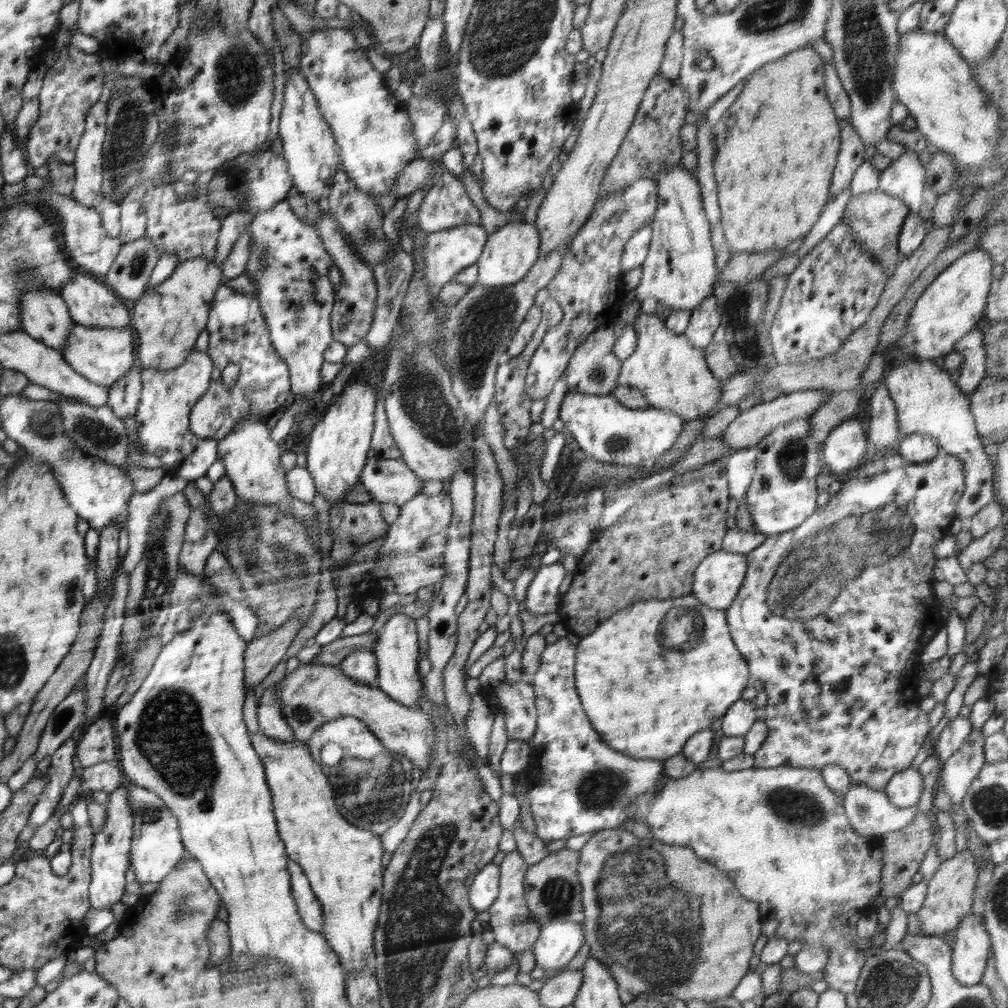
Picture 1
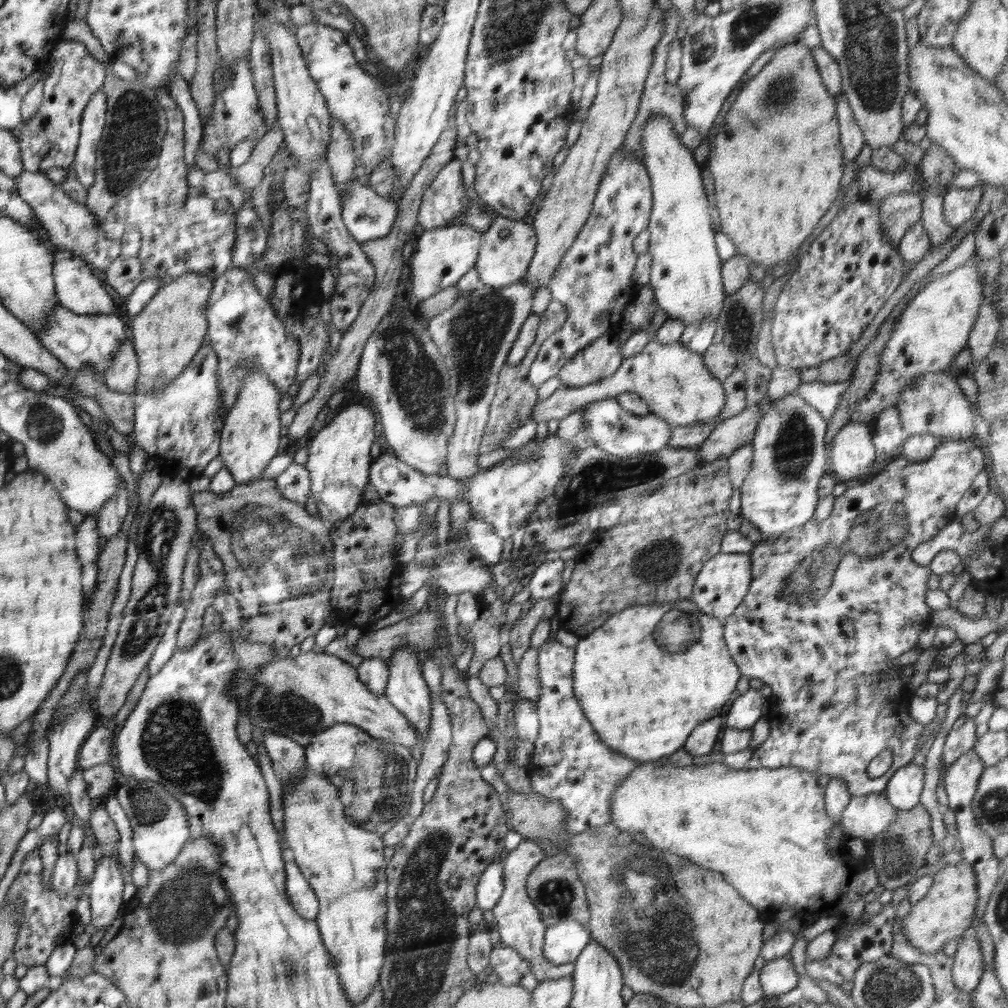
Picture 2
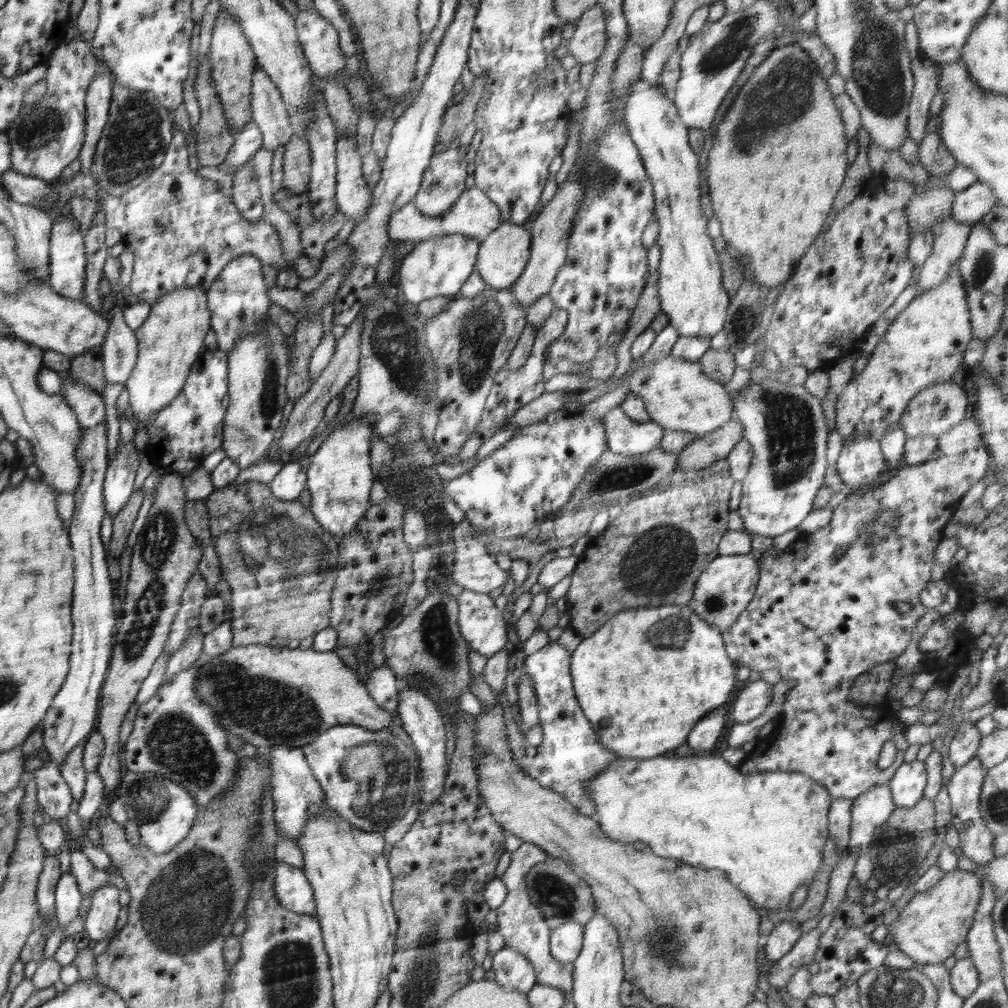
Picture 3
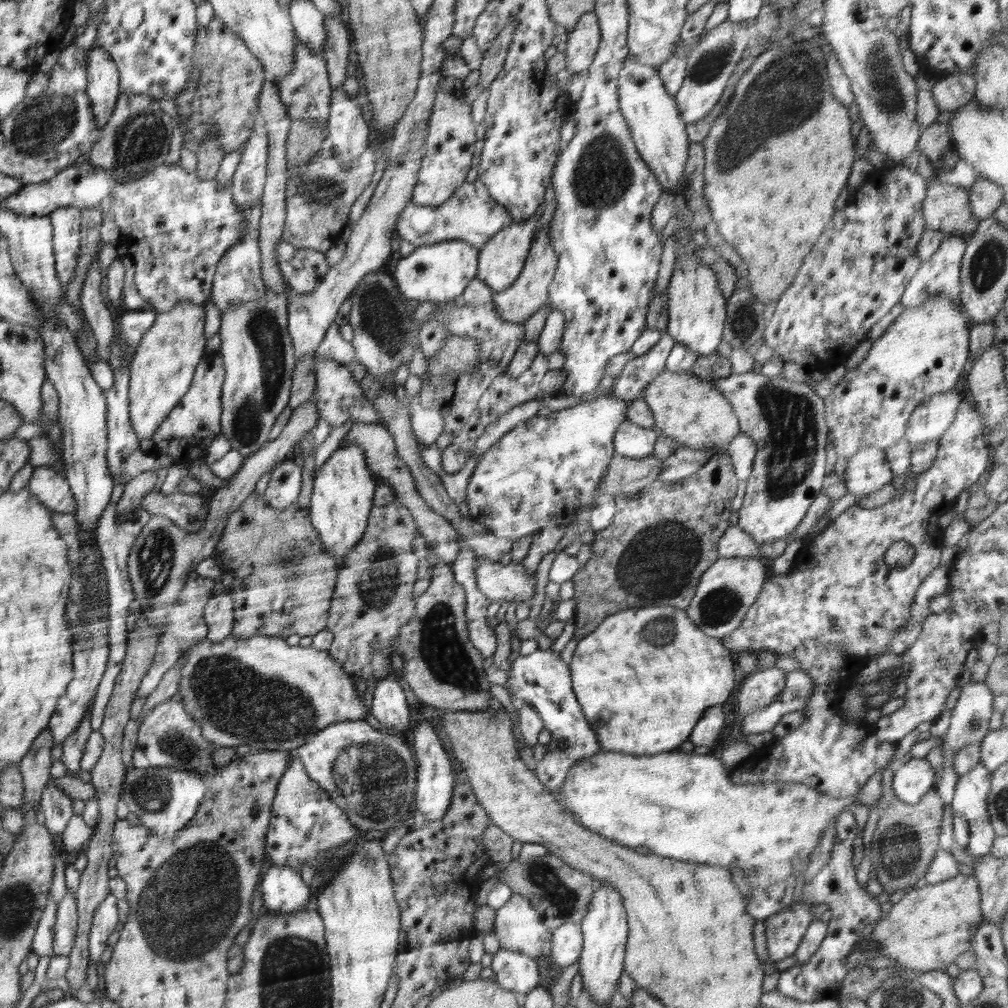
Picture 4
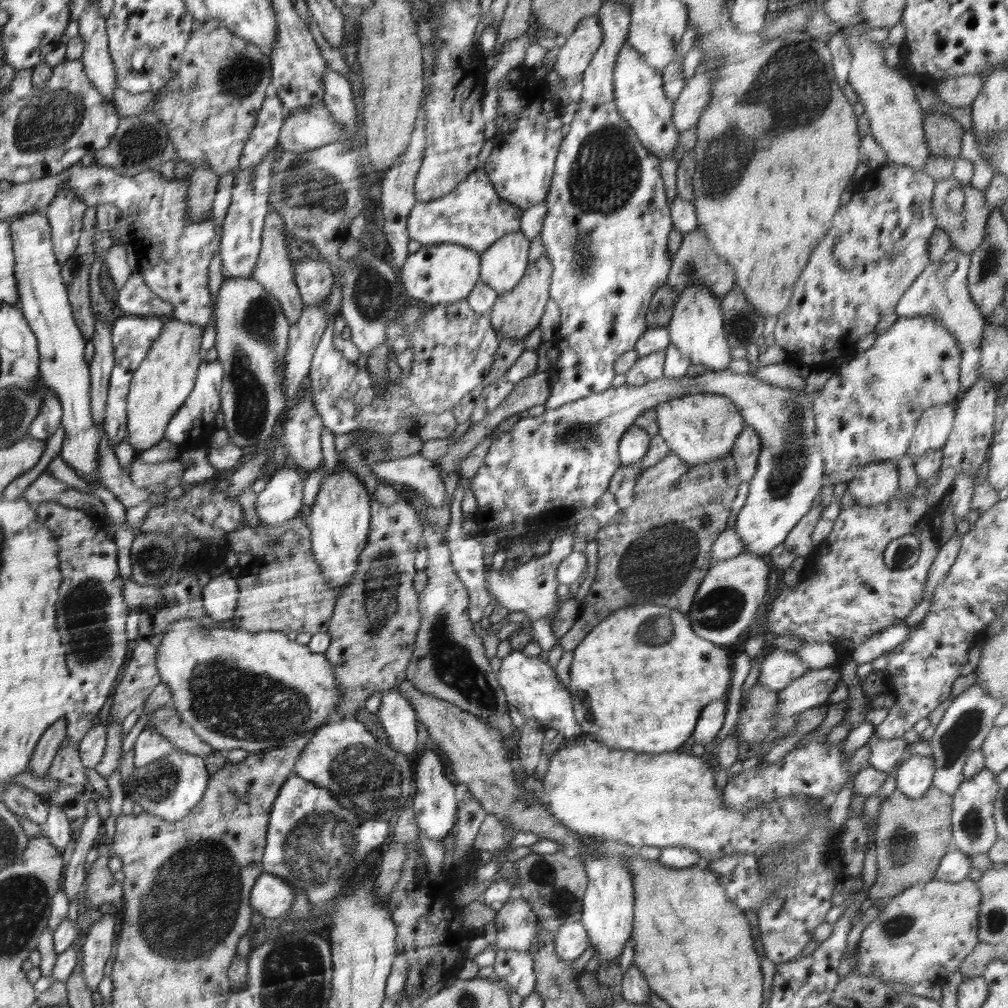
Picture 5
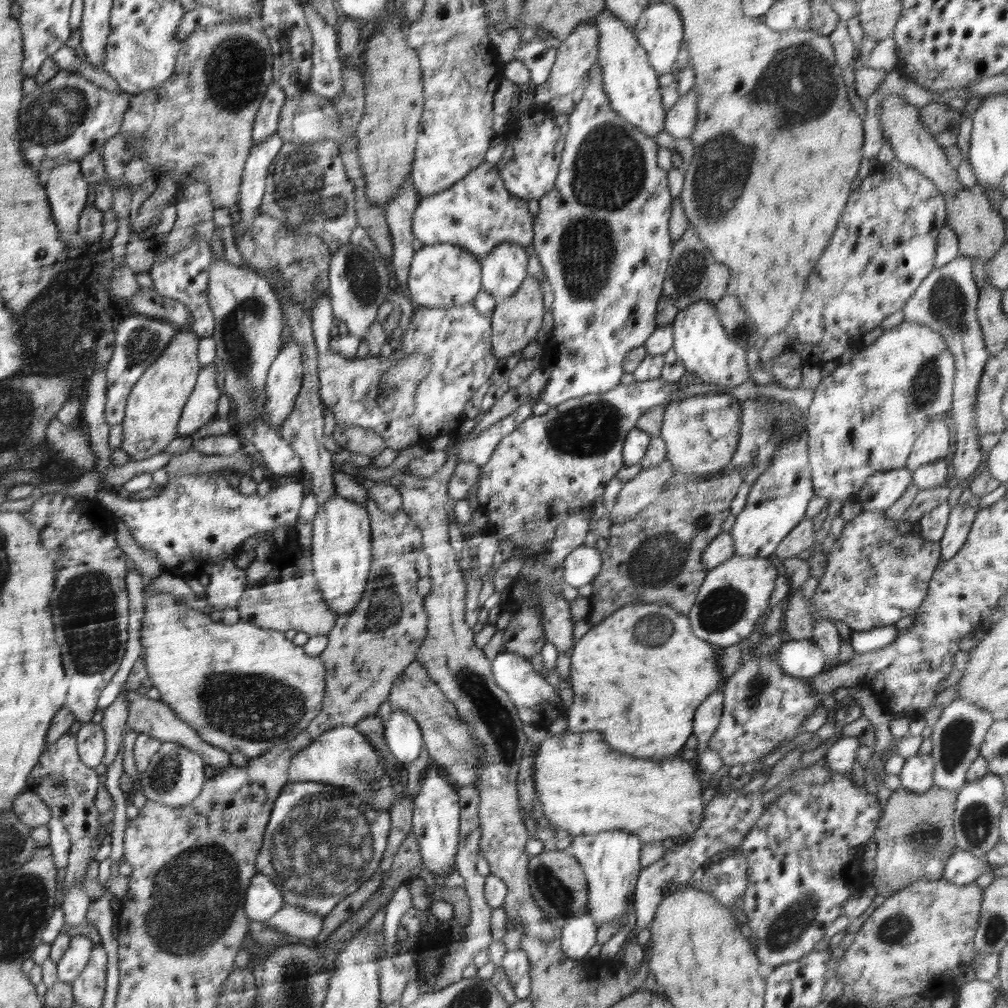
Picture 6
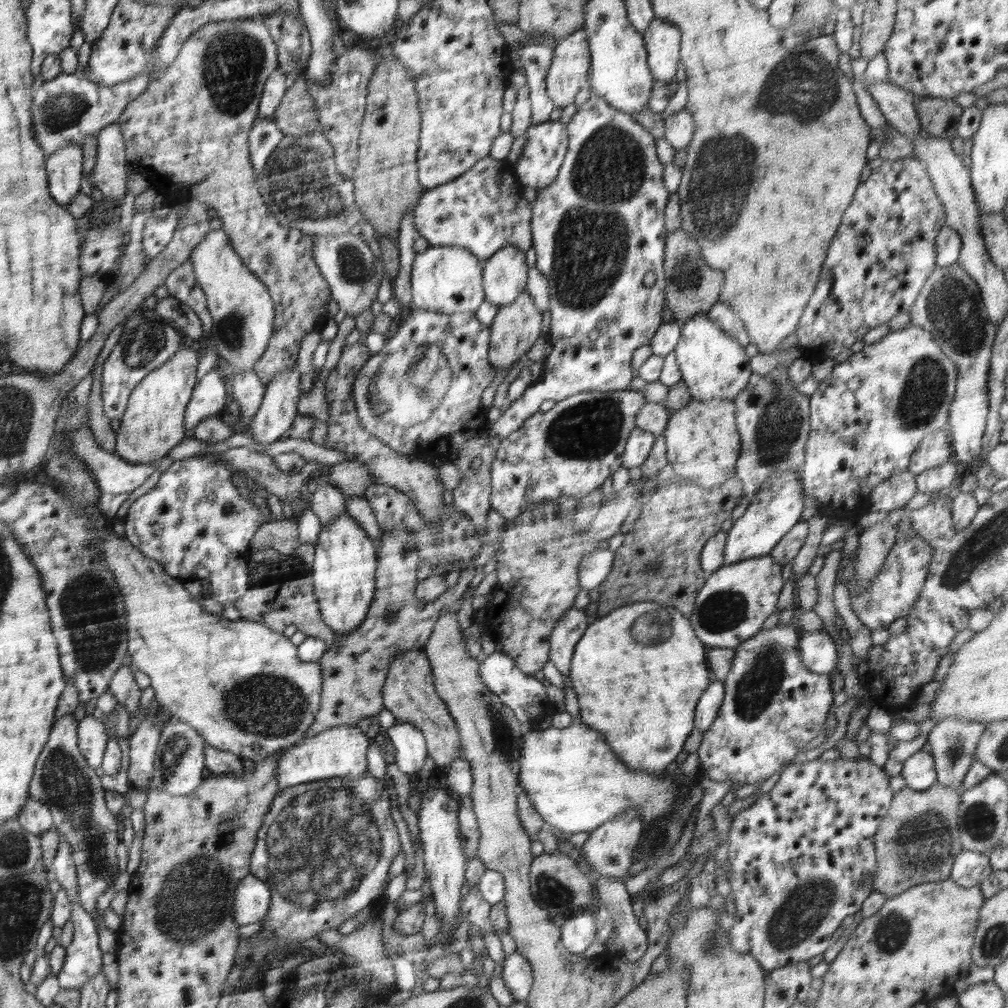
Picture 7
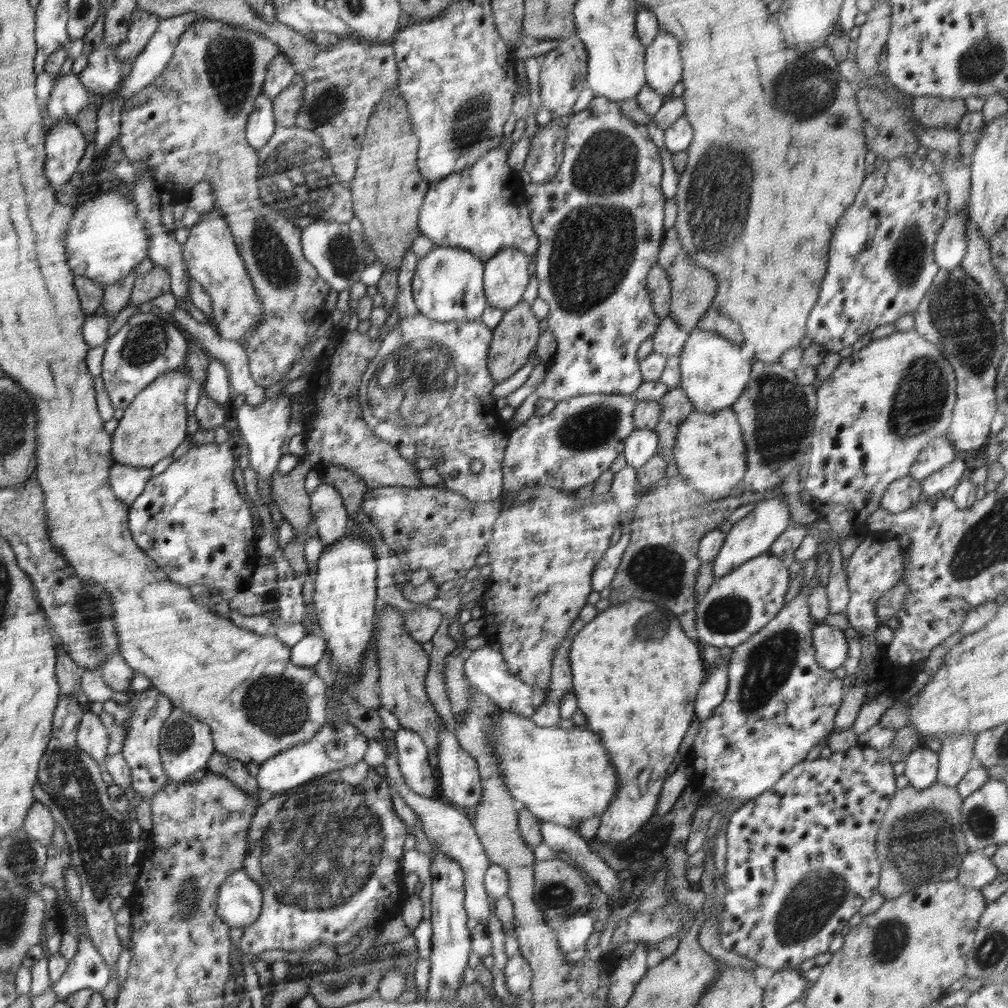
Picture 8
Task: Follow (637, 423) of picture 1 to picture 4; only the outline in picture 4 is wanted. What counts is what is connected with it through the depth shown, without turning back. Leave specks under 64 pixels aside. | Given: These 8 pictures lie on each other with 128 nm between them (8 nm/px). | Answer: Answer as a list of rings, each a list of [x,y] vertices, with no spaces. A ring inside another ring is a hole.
[[[623,420],[614,433],[614,453],[626,458],[645,458],[653,453],[659,432]]]

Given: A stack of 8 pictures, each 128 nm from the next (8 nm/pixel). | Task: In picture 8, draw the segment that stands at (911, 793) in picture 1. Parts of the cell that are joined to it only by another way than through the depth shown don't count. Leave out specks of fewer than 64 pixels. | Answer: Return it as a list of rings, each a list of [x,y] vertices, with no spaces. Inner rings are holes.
[[[928,748],[912,751],[904,758],[904,776],[916,790],[924,790],[937,782],[938,753]]]

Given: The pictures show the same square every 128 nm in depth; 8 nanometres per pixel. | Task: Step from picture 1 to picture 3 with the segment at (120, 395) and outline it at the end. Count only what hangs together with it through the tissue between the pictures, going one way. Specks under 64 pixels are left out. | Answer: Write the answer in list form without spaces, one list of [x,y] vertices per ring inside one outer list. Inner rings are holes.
[[[113,303],[110,311],[113,322],[111,329],[107,333],[107,340],[102,344],[101,361],[103,364],[103,375],[109,383],[125,383],[131,375],[137,361],[138,347],[135,332],[126,324],[123,317],[123,310]]]

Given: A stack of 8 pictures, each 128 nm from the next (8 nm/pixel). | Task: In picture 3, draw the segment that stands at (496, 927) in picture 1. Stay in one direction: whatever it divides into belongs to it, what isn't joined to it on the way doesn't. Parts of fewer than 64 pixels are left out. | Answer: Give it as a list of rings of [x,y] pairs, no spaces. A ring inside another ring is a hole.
[[[522,843],[517,850],[511,852],[511,862],[500,877],[506,885],[507,895],[505,901],[495,908],[497,912],[498,933],[505,940],[505,947],[514,948],[520,952],[534,967],[536,971],[537,984],[558,987],[564,994],[572,994],[573,984],[573,964],[560,963],[550,953],[551,929],[546,925],[544,914],[532,904],[530,895],[526,890],[525,876],[528,871],[539,862],[546,860],[550,856],[543,848],[532,843]]]

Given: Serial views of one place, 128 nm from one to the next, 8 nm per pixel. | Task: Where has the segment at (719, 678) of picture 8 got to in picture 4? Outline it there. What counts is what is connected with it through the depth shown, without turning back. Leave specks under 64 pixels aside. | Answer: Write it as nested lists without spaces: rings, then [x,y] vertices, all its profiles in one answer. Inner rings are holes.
[[[714,705],[708,708],[702,715],[698,726],[694,727],[690,734],[690,742],[695,746],[713,746],[719,742],[722,728],[724,728],[726,716],[722,705]]]

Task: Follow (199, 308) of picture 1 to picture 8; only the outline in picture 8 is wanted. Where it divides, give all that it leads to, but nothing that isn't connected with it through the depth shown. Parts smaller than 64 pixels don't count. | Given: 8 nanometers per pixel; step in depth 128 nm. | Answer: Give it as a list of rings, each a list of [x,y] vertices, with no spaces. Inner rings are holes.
[[[187,367],[179,371],[159,374],[138,398],[134,397],[134,406],[128,405],[122,418],[113,424],[115,462],[134,468],[152,468],[160,460],[172,456],[174,450],[188,437],[186,433],[186,389],[191,383]]]

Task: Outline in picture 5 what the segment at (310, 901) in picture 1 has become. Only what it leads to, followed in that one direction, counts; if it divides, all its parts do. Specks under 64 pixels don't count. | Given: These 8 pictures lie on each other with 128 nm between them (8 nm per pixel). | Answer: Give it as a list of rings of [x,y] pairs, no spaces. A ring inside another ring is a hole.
[[[262,873],[251,890],[250,904],[262,916],[274,919],[288,912],[294,904],[295,890],[274,873]]]

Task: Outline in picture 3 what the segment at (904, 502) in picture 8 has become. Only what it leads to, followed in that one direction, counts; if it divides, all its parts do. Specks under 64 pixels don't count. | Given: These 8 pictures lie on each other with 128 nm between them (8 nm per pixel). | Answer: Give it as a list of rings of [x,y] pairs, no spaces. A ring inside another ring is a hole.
[[[848,437],[843,441],[836,469],[842,482],[854,492],[866,491],[866,486],[872,484],[887,470],[887,461],[884,459],[878,439],[864,437]]]

